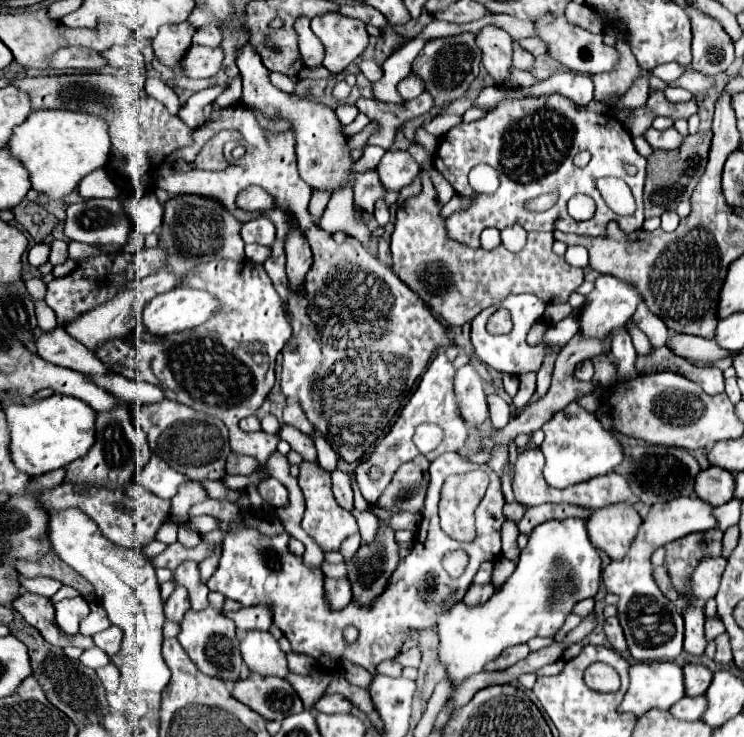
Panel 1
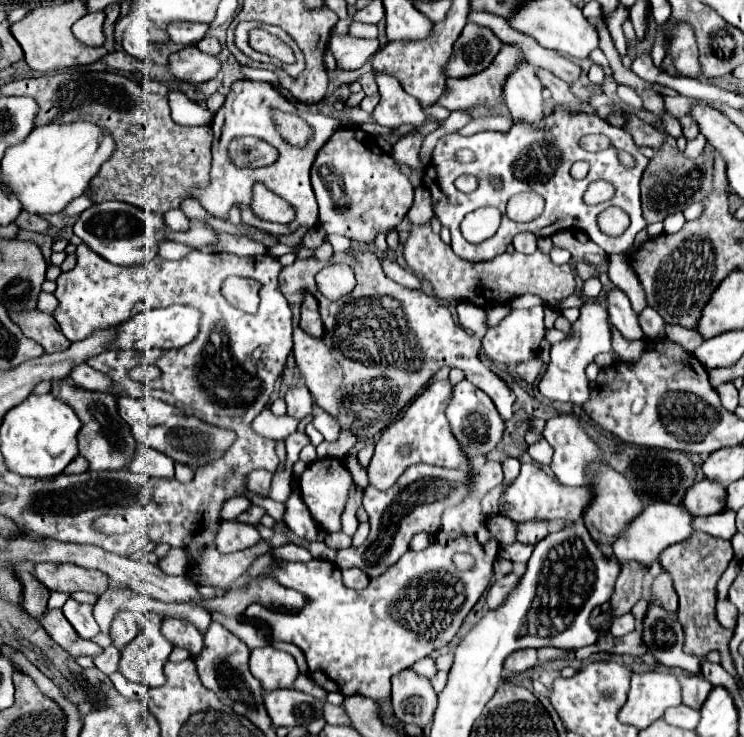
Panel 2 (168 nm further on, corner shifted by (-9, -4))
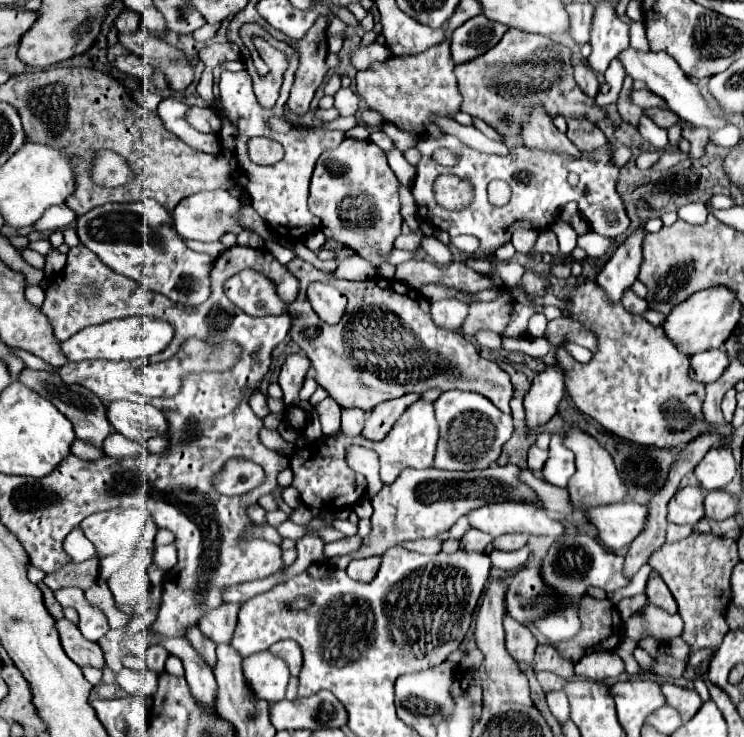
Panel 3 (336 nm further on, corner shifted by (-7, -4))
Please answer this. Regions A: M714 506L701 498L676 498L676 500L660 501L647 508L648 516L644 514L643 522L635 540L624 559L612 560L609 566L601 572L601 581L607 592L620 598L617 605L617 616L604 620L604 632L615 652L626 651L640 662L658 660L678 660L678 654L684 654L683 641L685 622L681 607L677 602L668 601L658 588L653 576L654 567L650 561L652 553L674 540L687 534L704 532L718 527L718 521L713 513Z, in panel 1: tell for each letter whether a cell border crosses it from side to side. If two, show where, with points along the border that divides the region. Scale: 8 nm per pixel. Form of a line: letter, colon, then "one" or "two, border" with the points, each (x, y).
A: two, border (617, 616), (622, 632), (627, 648)

